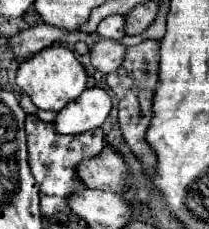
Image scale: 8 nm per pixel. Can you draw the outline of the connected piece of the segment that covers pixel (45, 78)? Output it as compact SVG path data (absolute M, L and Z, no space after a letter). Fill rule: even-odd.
M47 47L29 57L27 61L23 61L17 71L17 85L21 87L21 91L27 93L39 109L51 111L61 111L61 107L77 99L77 95L81 95L81 91L87 89L87 81L87 69L77 61L75 53L67 47Z

